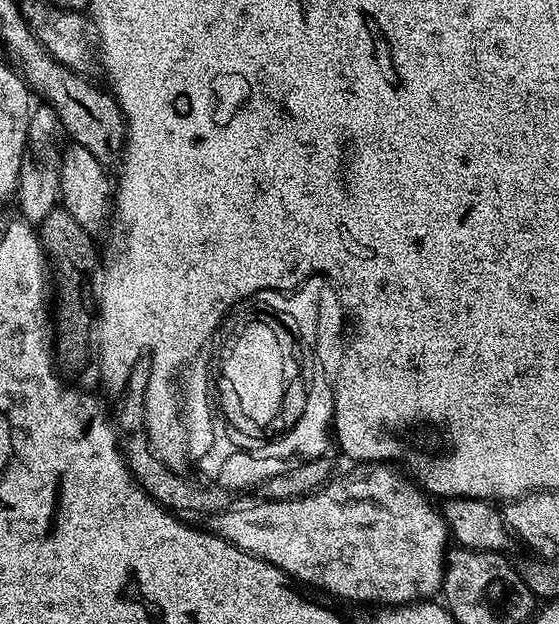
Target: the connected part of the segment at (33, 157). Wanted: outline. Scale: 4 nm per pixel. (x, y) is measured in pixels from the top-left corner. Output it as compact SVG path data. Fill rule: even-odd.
M49 106L35 107L30 117L30 138L22 165L18 171L18 190L16 201L21 219L31 226L42 223L44 218L59 207L62 191L60 190L60 166L64 151L64 131L62 122Z

